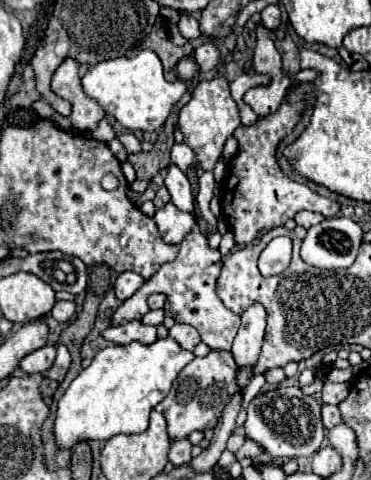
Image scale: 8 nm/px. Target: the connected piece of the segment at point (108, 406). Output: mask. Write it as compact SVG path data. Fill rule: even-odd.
M171 336L151 344L131 342L127 346L107 346L71 382L59 400L55 420L55 440L59 448L71 448L79 440L109 440L117 434L145 432L151 410L169 394L179 372L195 356L183 350Z

